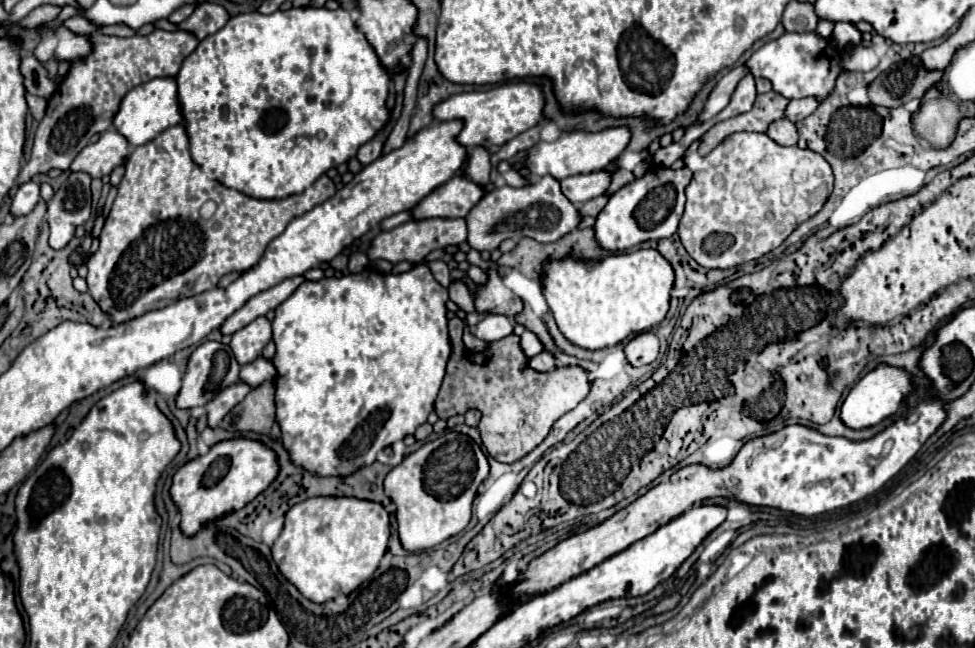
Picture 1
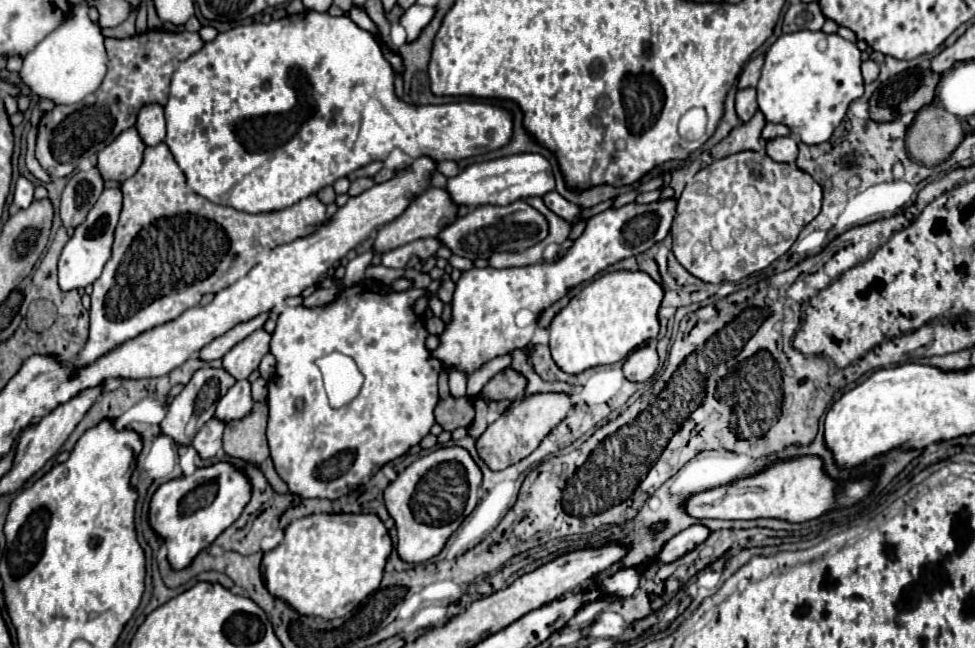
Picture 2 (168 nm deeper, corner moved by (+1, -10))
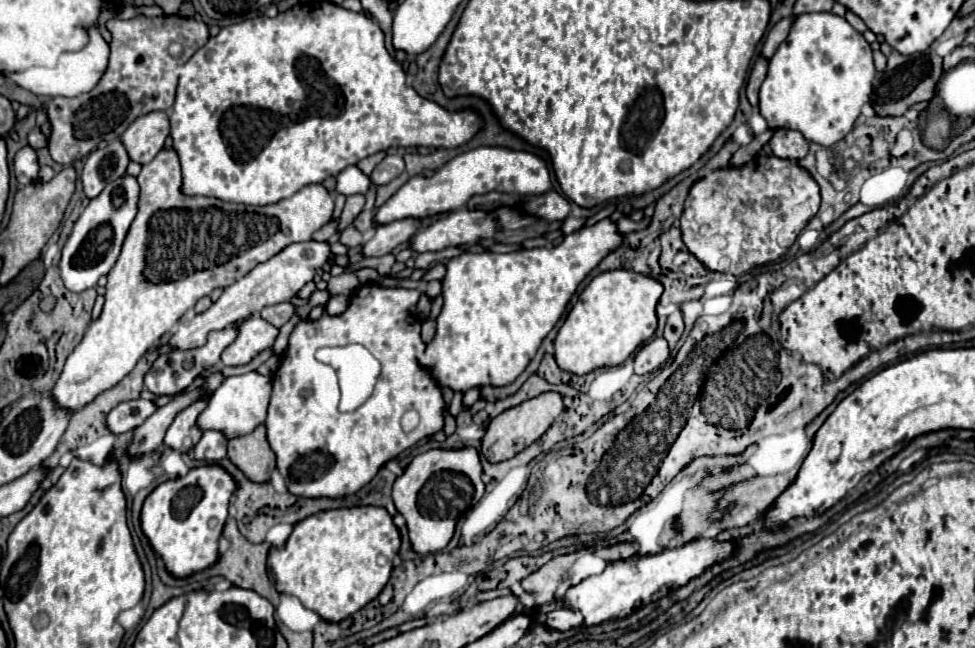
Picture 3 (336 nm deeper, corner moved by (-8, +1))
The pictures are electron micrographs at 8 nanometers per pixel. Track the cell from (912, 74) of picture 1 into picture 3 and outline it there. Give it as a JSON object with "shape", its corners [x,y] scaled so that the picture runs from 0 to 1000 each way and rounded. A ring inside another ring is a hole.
{"shape":[[[916,80],[910,108],[906,111],[906,123],[893,148],[893,164],[902,179],[924,179],[941,157],[955,154],[959,148],[959,133],[967,114],[967,90],[959,80],[945,80],[936,86],[922,86]]]}

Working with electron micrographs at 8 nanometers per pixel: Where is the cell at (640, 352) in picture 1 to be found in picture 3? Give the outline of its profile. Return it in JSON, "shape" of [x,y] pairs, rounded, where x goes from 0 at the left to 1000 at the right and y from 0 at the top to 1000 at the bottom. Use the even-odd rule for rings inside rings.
{"shape":[[[668,522],[651,546],[651,577],[668,577],[680,565],[686,552],[686,534],[682,522]]]}

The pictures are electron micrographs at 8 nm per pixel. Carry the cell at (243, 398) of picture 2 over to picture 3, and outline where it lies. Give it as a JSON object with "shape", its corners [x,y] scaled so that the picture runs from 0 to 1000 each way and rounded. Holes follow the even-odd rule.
{"shape":[[[264,574],[237,580],[225,596],[225,602],[221,602],[221,608],[216,608],[214,623],[204,642],[202,654],[206,664],[227,664],[231,667],[233,676],[255,670],[262,657],[272,651],[276,611],[278,611],[278,583],[268,580]]]}

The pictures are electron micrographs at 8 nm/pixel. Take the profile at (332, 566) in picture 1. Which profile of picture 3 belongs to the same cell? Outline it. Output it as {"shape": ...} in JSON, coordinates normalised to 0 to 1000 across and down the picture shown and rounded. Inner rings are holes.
{"shape":[[[391,781],[331,787],[301,812],[292,843],[276,849],[274,880],[284,914],[303,917],[309,932],[337,960],[348,960],[381,929],[397,901],[411,827]]]}

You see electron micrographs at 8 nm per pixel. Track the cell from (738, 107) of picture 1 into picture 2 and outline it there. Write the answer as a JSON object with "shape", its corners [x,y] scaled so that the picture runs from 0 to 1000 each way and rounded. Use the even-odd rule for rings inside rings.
{"shape":[[[827,45],[802,54],[786,82],[782,119],[775,131],[777,159],[773,134],[759,137],[755,144],[755,174],[761,187],[769,187],[779,168],[788,190],[806,193],[827,224],[841,224],[864,190],[870,162],[886,144],[882,97],[880,73],[857,51]]]}

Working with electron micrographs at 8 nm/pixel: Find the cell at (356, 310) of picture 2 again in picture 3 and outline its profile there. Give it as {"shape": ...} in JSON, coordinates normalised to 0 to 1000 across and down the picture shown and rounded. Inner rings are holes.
{"shape":[[[372,438],[360,457],[356,478],[348,488],[331,485],[325,494],[309,491],[298,519],[296,519],[296,543],[292,543],[290,562],[280,580],[280,608],[276,620],[276,639],[272,648],[274,679],[284,704],[284,722],[298,756],[298,762],[307,762],[313,769],[350,769],[372,753],[387,725],[413,694],[422,691],[432,676],[438,676],[454,660],[454,633],[456,620],[452,611],[452,596],[446,580],[434,568],[428,556],[428,546],[436,543],[436,528],[432,525],[432,497],[428,488],[419,481],[422,472],[430,466],[430,448],[419,444],[395,444],[389,438]],[[366,528],[374,531],[374,537],[391,559],[391,580],[385,593],[381,614],[370,623],[364,636],[348,636],[348,596],[346,583],[342,583],[342,568],[323,556],[323,543],[331,534],[339,531],[356,531]],[[426,633],[430,639],[430,654],[419,670],[411,660],[411,645],[415,636]]]}

